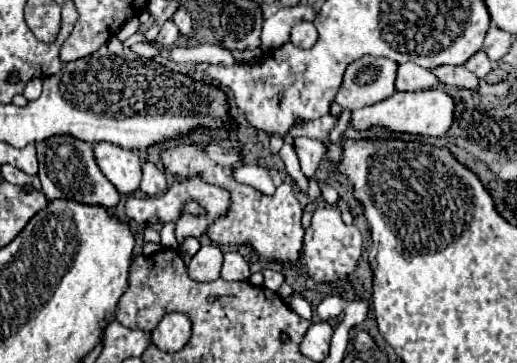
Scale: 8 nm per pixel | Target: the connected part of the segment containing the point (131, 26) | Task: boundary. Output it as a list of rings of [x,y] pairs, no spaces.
[[[132,18],[132,20],[128,20],[128,22],[126,22],[126,24],[120,28],[120,32],[118,32],[116,36],[118,36],[118,38],[124,42],[124,40],[126,40],[128,36],[132,36],[132,34],[134,34],[138,28],[140,28],[140,20],[138,20],[138,18]]]

